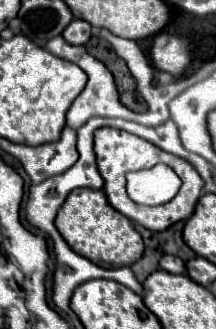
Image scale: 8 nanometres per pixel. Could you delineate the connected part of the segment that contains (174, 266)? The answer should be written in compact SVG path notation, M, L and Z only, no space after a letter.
M164 255L160 259L160 269L168 271L168 273L186 273L186 265L180 257L174 257L174 255Z

